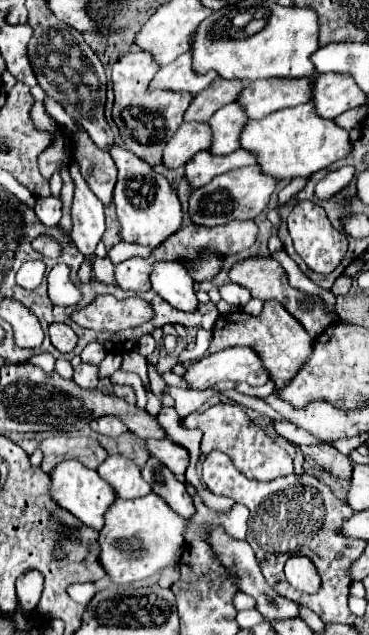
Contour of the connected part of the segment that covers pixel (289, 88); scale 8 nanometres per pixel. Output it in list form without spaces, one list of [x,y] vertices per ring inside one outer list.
[[[311,77],[259,79],[259,83],[247,83],[239,95],[239,103],[245,107],[249,119],[263,119],[273,111],[295,107],[309,101],[311,101]]]

